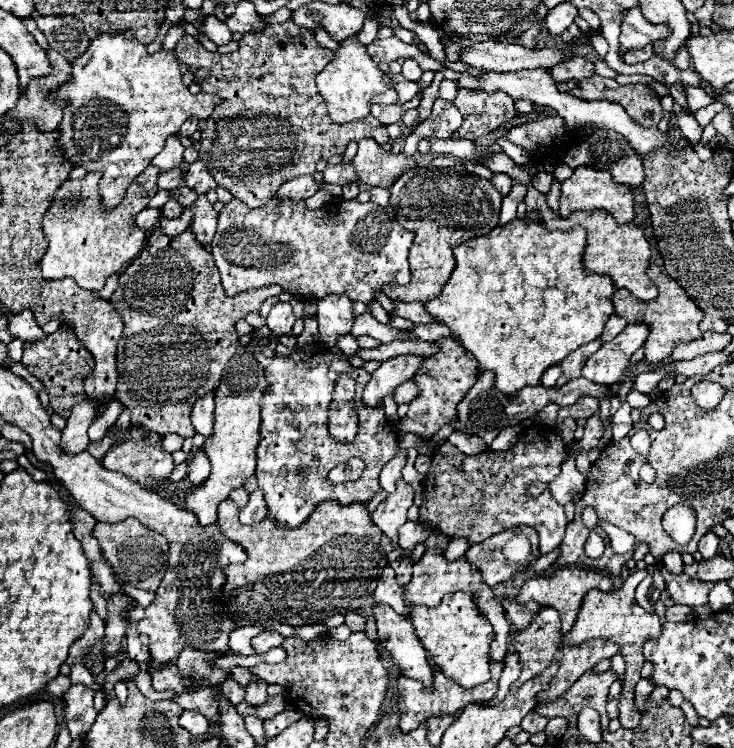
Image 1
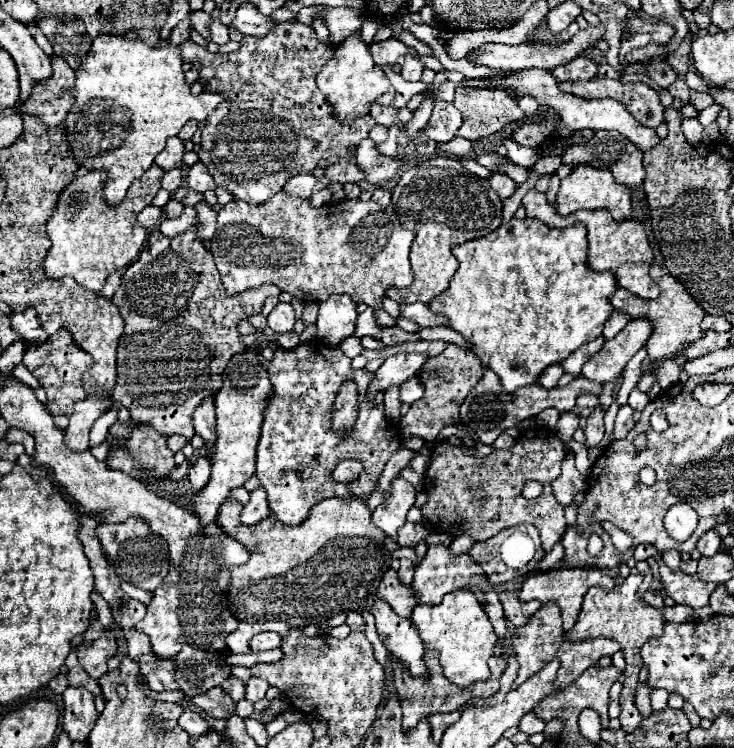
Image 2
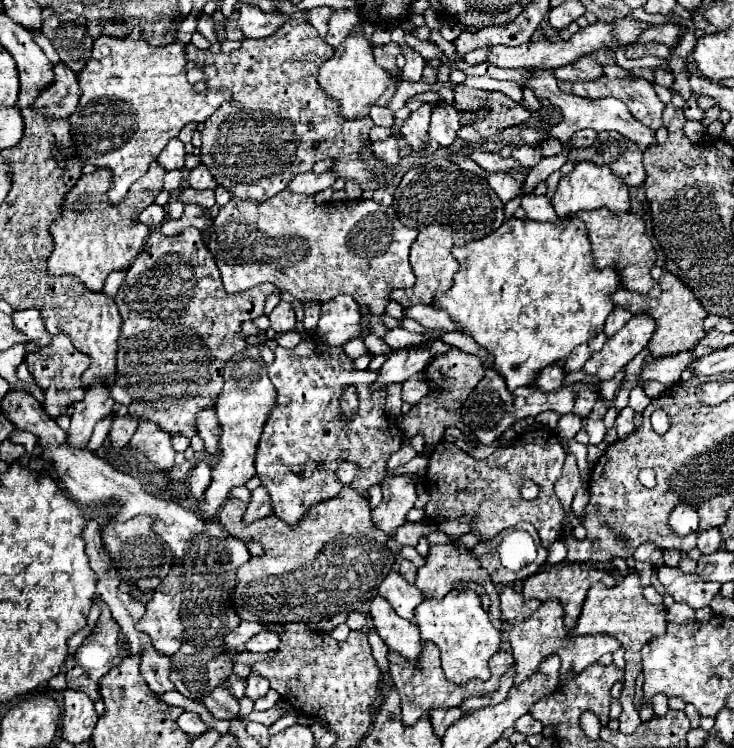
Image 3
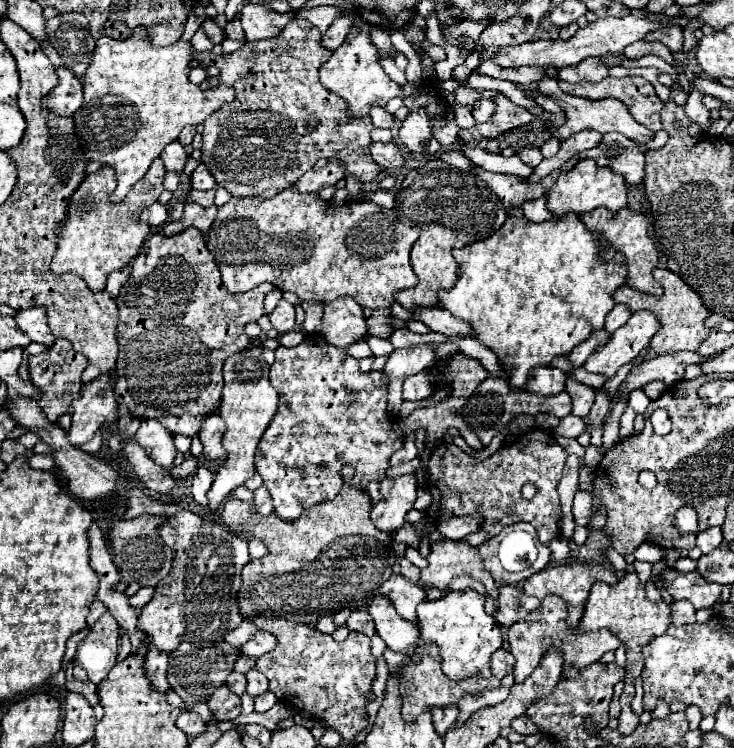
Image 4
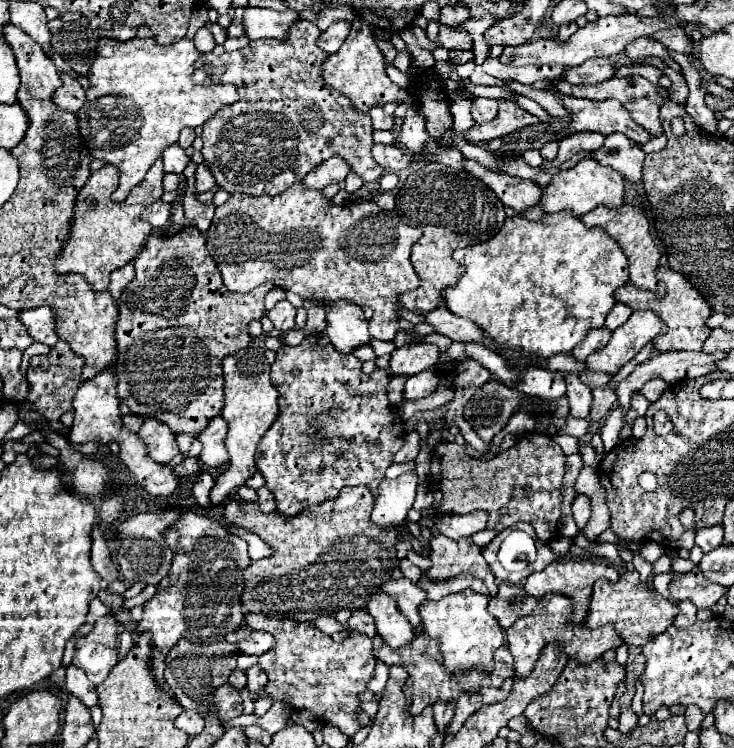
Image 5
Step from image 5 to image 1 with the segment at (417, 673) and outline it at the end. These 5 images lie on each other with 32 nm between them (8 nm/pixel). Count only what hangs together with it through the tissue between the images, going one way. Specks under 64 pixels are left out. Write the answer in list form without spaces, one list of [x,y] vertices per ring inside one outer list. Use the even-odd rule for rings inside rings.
[[[428,660],[428,664],[432,666],[432,672],[434,672],[434,684],[432,684],[432,688],[436,688],[436,692],[424,692],[424,686],[420,684],[420,680],[408,680],[406,676],[398,674],[398,706],[400,706],[400,712],[402,712],[400,728],[404,732],[410,732],[412,728],[418,728],[424,720],[428,720],[432,716],[458,714],[458,712],[462,712],[462,708],[466,708],[466,704],[490,700],[496,694],[496,690],[498,690],[498,678],[500,678],[502,668],[504,668],[504,664],[496,664],[496,660],[490,660],[490,672],[492,672],[490,682],[478,684],[476,688],[462,688],[456,682],[448,680],[440,672],[440,668],[436,668],[436,664],[432,664],[432,660]]]

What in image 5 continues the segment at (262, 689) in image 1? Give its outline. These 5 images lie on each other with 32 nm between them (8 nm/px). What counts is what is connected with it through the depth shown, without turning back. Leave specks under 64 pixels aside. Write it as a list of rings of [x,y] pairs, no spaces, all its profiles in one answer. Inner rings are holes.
[[[260,664],[248,668],[248,690],[250,692],[260,692],[268,682],[266,672],[260,668]]]

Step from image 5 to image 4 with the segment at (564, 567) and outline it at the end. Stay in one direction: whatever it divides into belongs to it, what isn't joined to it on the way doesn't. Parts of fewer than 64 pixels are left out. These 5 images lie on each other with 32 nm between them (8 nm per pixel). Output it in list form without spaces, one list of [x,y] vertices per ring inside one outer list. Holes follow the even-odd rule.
[[[550,562],[542,572],[532,574],[526,582],[524,582],[524,592],[528,596],[536,596],[538,600],[542,600],[548,594],[556,594],[560,598],[564,598],[568,602],[568,626],[578,626],[580,624],[580,616],[584,614],[584,604],[588,602],[588,592],[592,588],[592,584],[596,580],[608,582],[608,584],[616,584],[618,576],[614,570],[604,568],[604,566],[592,566],[592,564],[580,564],[580,562],[562,562],[562,564],[554,564]]]

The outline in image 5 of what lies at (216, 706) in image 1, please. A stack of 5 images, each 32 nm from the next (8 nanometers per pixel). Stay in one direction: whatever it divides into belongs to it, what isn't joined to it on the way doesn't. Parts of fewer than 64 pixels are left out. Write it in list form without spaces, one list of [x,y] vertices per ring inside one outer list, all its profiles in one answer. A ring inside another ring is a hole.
[[[224,684],[214,692],[214,704],[220,710],[218,716],[222,722],[228,722],[242,714],[242,696],[230,684]]]

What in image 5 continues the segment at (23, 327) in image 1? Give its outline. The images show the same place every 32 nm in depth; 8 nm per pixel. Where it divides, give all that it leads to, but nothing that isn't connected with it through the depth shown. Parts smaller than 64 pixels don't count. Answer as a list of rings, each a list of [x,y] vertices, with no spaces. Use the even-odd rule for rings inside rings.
[[[38,306],[38,308],[30,308],[30,310],[22,310],[20,312],[20,322],[28,328],[28,334],[42,344],[54,346],[58,342],[58,334],[56,334],[56,312],[54,308],[48,306]]]

